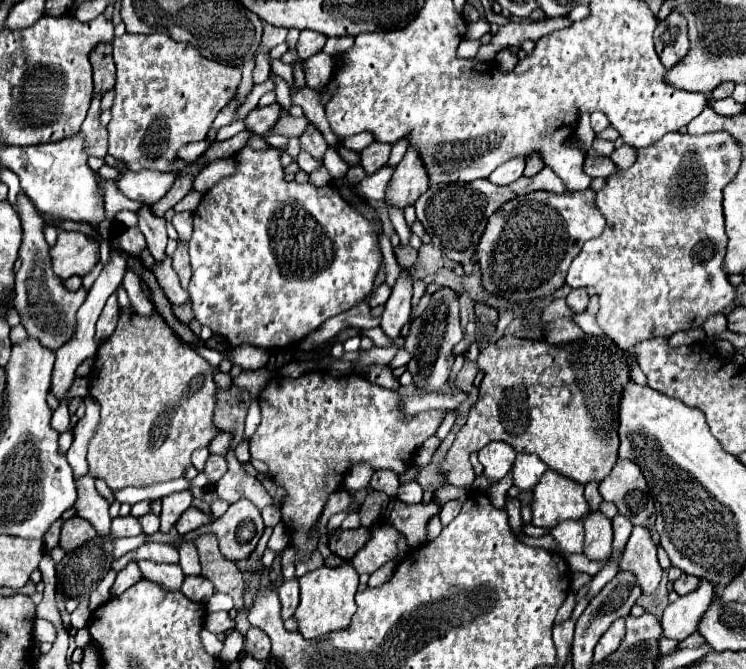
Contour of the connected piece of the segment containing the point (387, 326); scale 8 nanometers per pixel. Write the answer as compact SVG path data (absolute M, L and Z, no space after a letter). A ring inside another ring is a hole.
M401 269L399 279L395 281L393 293L385 303L385 311L381 317L381 329L389 337L399 337L401 327L409 321L411 311L411 297L413 297L413 279L407 269Z

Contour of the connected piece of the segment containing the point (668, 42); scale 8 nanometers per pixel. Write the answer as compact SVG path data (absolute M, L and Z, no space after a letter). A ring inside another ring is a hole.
M675 11L667 19L659 21L655 35L655 51L661 59L661 63L669 69L675 63L679 63L687 51L689 51L689 39L687 39L687 21Z

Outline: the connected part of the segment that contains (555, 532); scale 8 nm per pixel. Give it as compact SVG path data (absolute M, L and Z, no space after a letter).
M563 521L551 529L551 535L565 555L583 551L583 521Z

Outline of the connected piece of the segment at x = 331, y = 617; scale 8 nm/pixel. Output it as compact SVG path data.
M345 561L343 565L333 569L317 569L305 573L303 577L299 577L299 585L301 585L301 603L293 617L297 619L299 631L305 639L315 639L325 633L345 629L351 623L357 611L355 593L359 587L359 573L353 569L351 561Z

